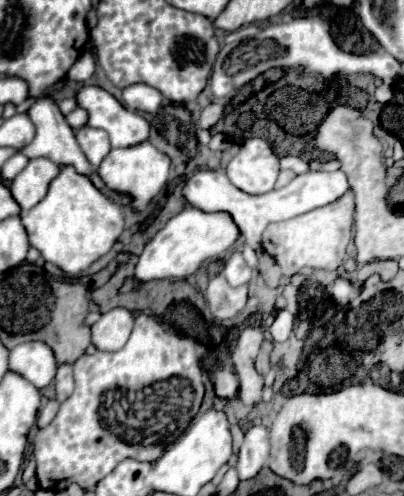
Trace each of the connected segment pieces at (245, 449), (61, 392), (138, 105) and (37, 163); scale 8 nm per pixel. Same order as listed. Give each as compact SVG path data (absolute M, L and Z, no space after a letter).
M252 426L246 432L244 444L238 452L238 464L236 472L240 480L250 480L254 478L260 468L266 464L270 454L270 440L268 440L268 430L264 426Z
M62 364L56 374L56 400L64 402L74 392L74 378L72 378L72 366Z
M132 84L122 90L121 103L128 110L154 114L162 104L162 94L148 84Z
M34 158L10 182L10 192L22 210L36 206L48 192L50 182L60 174L60 166L48 158Z

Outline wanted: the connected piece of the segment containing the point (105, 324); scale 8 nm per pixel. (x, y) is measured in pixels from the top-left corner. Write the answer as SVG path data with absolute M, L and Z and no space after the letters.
M114 308L100 316L100 320L92 326L92 344L104 352L120 350L130 332L132 332L134 316L126 308Z

